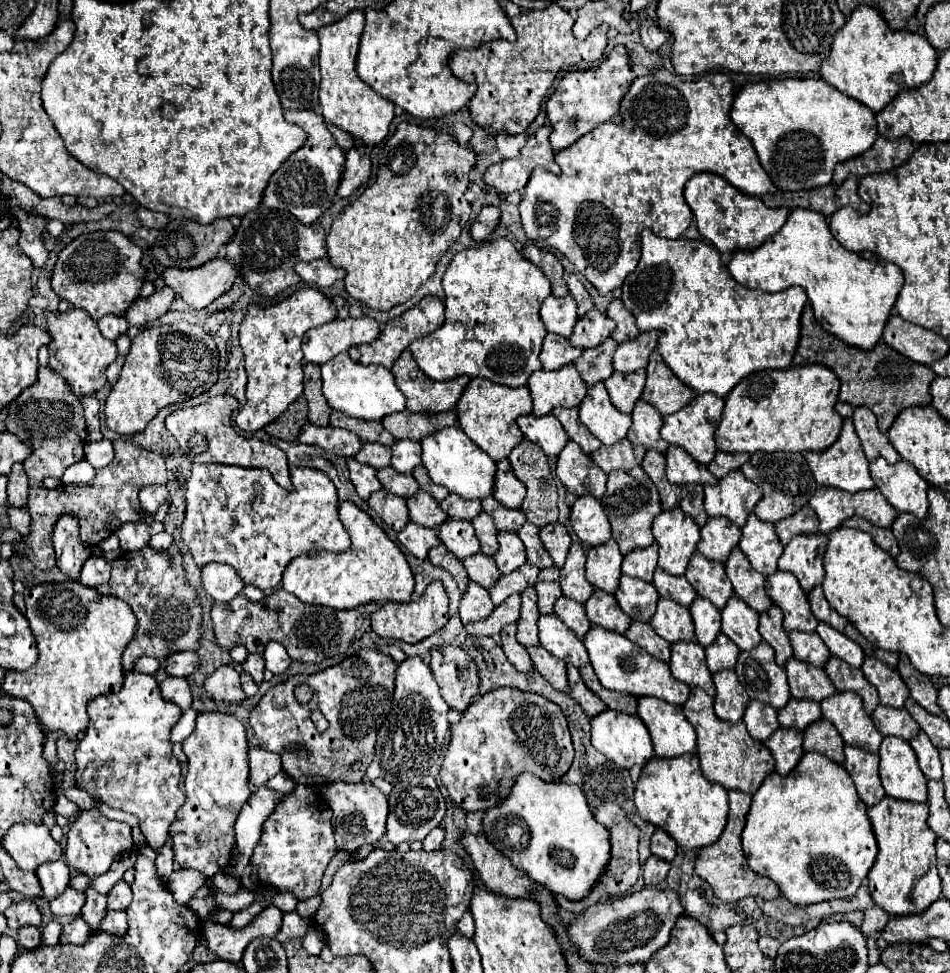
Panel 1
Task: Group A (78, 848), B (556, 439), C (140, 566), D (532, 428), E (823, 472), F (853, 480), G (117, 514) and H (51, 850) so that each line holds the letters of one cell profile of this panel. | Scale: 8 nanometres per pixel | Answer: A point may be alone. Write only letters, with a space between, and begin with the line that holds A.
A
B D
C
E F
G
H

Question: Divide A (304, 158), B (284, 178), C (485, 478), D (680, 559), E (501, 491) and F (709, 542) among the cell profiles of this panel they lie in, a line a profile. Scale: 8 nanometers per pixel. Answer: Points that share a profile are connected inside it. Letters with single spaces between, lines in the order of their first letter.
A B
C
D
E
F

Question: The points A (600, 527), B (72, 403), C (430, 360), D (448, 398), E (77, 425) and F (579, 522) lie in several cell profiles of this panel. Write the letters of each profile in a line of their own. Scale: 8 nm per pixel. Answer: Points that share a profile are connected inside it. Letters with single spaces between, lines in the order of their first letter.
A F
B E
C
D

